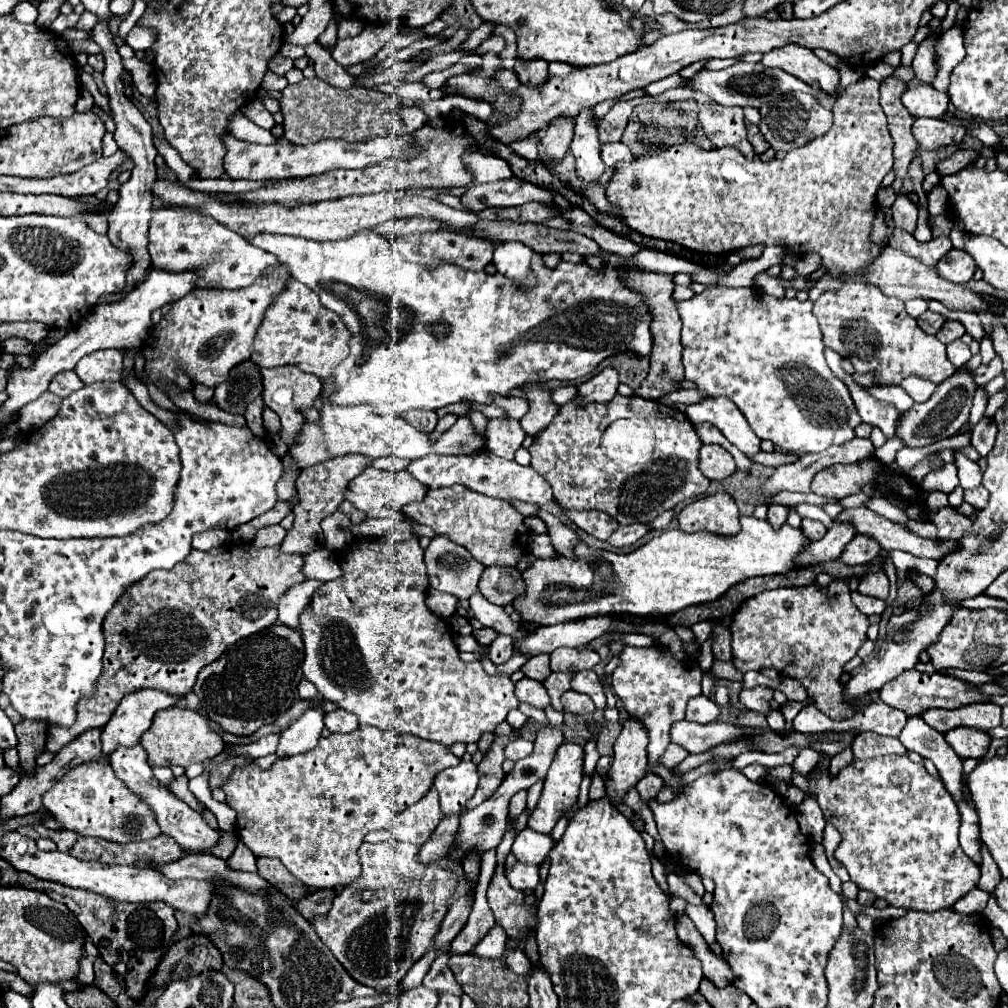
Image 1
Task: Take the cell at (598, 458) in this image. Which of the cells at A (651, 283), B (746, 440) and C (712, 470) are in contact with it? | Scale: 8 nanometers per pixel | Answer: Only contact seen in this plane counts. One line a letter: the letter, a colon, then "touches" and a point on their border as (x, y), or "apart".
A: touches (645, 398)
B: touches (689, 419)
C: touches (699, 465)

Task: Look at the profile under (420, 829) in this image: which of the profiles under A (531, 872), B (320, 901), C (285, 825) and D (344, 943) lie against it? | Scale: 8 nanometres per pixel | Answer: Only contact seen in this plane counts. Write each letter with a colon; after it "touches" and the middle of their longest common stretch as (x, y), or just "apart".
A: apart
B: apart
C: touches (414, 802)
D: touches (408, 842)

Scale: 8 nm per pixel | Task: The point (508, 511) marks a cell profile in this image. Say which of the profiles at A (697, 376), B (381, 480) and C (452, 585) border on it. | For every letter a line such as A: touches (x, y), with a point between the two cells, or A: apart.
A: apart
B: touches (415, 501)
C: touches (462, 546)

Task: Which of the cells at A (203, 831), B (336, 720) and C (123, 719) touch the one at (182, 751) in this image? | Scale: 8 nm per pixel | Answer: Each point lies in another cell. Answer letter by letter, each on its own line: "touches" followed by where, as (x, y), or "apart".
A: touches (146, 755)
B: apart
C: touches (152, 720)

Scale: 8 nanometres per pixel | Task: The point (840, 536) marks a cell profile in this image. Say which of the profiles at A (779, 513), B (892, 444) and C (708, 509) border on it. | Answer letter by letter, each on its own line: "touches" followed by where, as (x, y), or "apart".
A: apart
B: apart
C: apart

